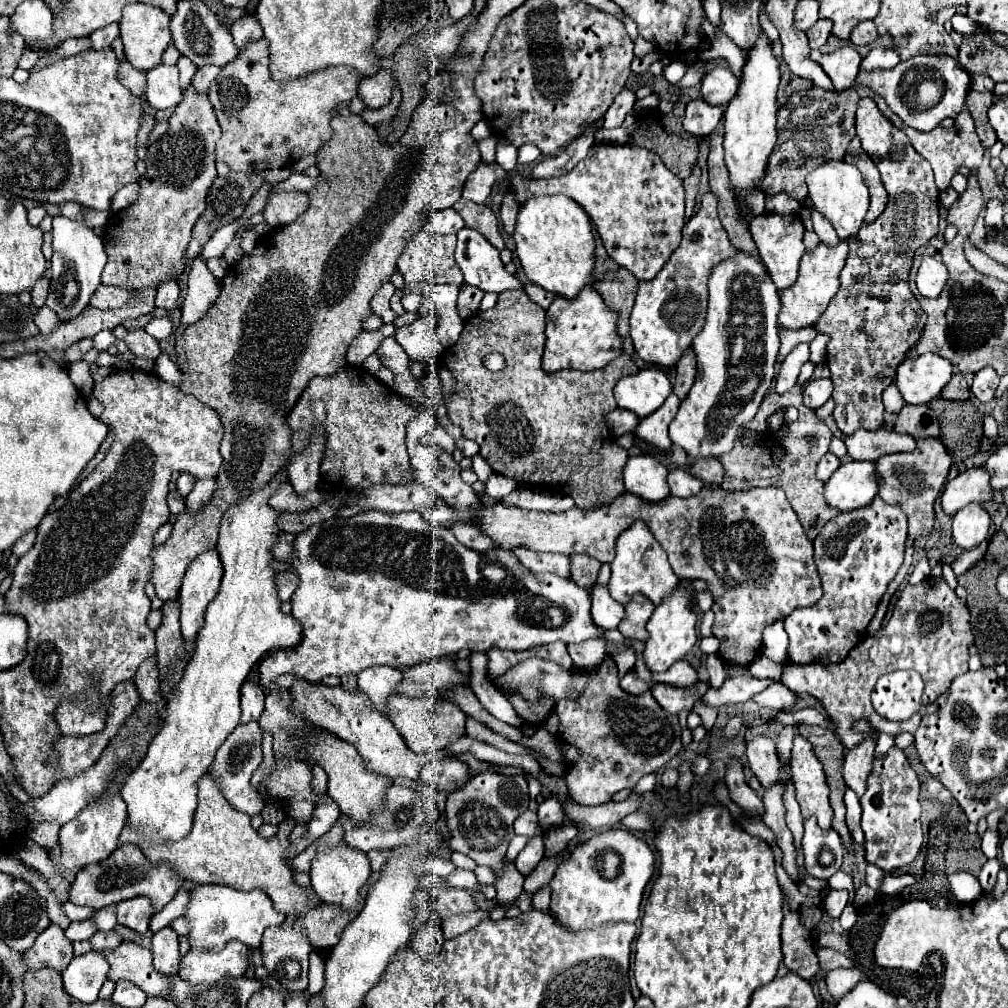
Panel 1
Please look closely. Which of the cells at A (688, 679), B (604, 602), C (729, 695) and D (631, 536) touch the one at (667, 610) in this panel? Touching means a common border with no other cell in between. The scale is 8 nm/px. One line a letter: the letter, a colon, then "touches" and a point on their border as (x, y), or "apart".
A: touches (669, 667)
B: apart
C: apart
D: touches (669, 595)

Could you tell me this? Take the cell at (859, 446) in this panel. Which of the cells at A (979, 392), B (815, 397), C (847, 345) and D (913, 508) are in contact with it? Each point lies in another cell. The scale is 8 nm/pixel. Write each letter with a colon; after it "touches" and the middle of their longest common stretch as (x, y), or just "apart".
A: apart
B: apart
C: touches (864, 428)
D: touches (898, 452)

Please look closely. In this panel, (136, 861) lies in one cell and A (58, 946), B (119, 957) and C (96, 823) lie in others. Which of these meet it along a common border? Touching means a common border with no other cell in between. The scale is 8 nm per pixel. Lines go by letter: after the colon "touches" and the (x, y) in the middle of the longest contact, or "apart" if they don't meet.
A: apart
B: apart
C: touches (101, 859)

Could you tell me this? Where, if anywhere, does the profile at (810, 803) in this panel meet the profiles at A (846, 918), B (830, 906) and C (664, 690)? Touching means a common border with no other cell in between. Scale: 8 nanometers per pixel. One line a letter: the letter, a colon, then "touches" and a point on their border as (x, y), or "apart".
A: apart
B: apart
C: apart

